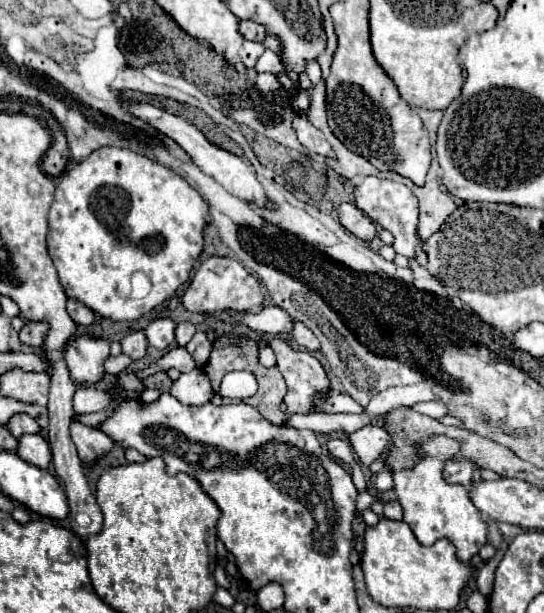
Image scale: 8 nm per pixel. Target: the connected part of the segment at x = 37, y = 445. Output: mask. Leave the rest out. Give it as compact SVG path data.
M22 434L18 438L16 454L22 460L26 460L26 462L38 466L38 468L46 468L50 464L50 460L52 460L50 446L44 440L44 436L40 436L40 434Z

